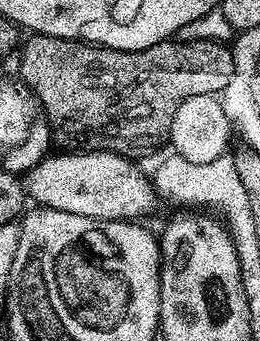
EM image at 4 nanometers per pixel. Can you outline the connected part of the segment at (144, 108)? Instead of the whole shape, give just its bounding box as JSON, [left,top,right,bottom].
[18,34,234,160]

